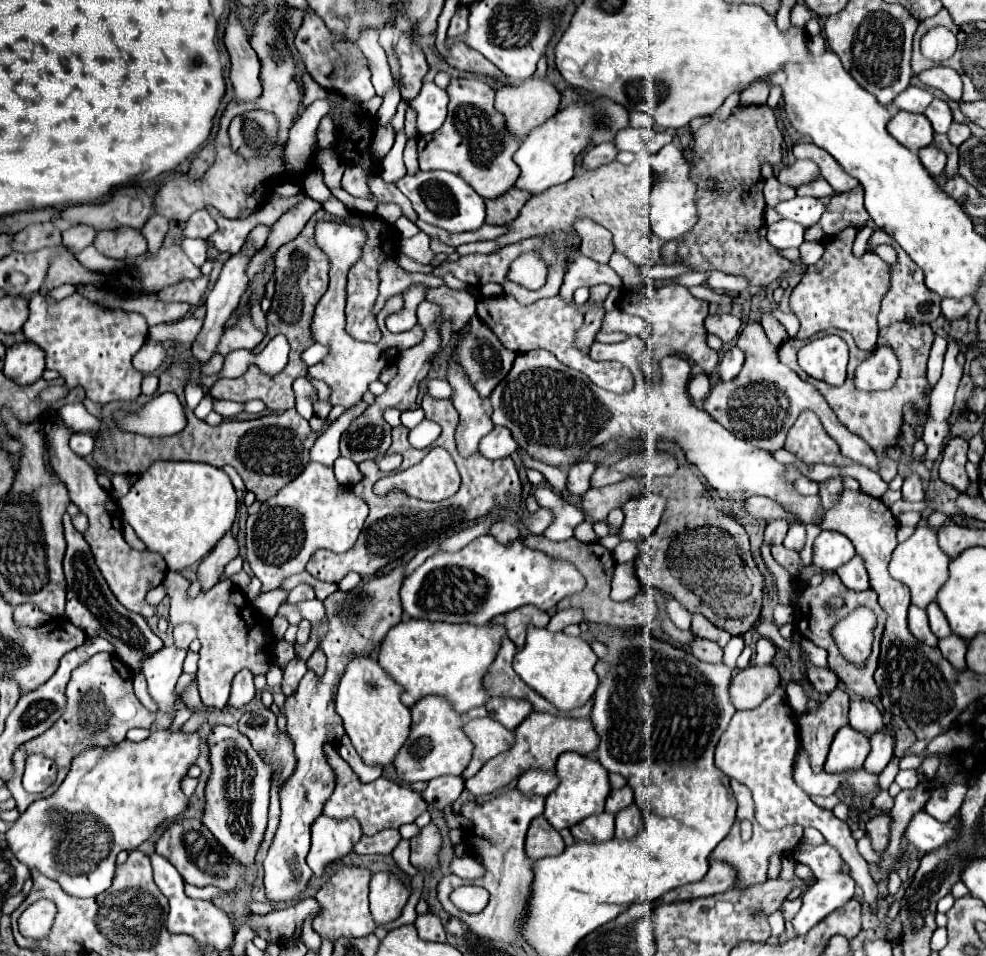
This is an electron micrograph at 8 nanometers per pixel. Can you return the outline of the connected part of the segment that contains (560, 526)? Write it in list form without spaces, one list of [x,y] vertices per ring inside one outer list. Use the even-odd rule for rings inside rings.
[[[539,486],[533,496],[537,498],[537,504],[539,506],[545,506],[549,508],[553,514],[555,514],[555,520],[553,524],[545,530],[543,536],[547,536],[549,540],[553,542],[561,542],[561,540],[569,540],[573,536],[573,530],[577,524],[581,524],[585,520],[585,514],[569,504],[567,500],[563,500],[559,494],[555,494],[551,488],[543,488]]]

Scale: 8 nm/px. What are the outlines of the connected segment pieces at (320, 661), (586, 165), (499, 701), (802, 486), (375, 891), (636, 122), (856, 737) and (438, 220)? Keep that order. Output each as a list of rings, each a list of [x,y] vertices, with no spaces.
[[[315,650],[313,654],[311,654],[311,658],[307,660],[307,666],[313,670],[313,672],[318,676],[322,676],[325,673],[325,656],[323,656],[323,652],[319,652],[319,650]]]
[[[605,142],[605,144],[599,144],[597,148],[591,148],[589,152],[585,152],[585,156],[581,158],[579,166],[581,170],[595,170],[599,166],[605,166],[609,162],[613,162],[617,156],[617,148],[613,142]]]
[[[491,698],[487,704],[487,712],[489,718],[501,722],[505,728],[515,730],[531,712],[531,704],[527,700],[519,700],[519,698]]]
[[[801,476],[797,482],[795,482],[795,488],[799,490],[799,494],[817,494],[817,484],[805,476]]]
[[[391,872],[373,874],[371,886],[369,886],[373,920],[377,924],[385,924],[399,918],[409,896],[411,896],[411,888],[407,888],[397,874],[391,874]]]
[[[631,112],[629,114],[631,118],[631,126],[641,126],[641,128],[653,128],[653,120],[649,114],[645,112]]]
[[[843,726],[831,744],[825,772],[845,772],[863,768],[863,762],[869,754],[869,738],[851,726]]]
[[[419,170],[417,174],[405,174],[395,186],[411,200],[413,210],[423,222],[445,228],[449,232],[477,230],[485,222],[485,200],[459,176],[445,170]]]

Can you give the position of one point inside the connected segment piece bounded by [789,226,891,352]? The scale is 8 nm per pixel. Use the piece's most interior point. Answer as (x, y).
(842, 290)

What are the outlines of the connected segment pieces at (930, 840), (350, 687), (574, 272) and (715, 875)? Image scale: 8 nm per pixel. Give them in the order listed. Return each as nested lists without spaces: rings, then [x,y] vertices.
[[[919,810],[911,818],[911,822],[903,834],[903,840],[917,846],[917,850],[921,850],[921,852],[931,852],[931,850],[943,846],[945,842],[953,840],[957,834],[955,830],[959,830],[957,818],[953,818],[947,824],[941,824],[935,818],[931,818],[925,810]]]
[[[355,658],[349,662],[335,700],[335,712],[339,712],[343,720],[345,734],[351,738],[357,754],[369,766],[391,766],[399,748],[405,744],[411,726],[411,712],[399,700],[401,686],[395,684],[377,660],[371,658]]]
[[[567,250],[565,256],[569,258],[569,274],[565,274],[565,282],[561,286],[561,296],[567,302],[573,302],[573,292],[579,286],[595,286],[595,284],[609,284],[613,288],[621,286],[621,278],[605,264],[597,264],[595,260],[583,256],[579,250]]]
[[[715,860],[709,866],[709,872],[703,880],[695,884],[685,884],[683,888],[675,888],[667,892],[665,896],[659,898],[659,902],[679,902],[679,900],[689,900],[689,898],[699,898],[699,896],[713,896],[717,892],[727,892],[737,884],[737,872],[731,868],[731,864]]]

